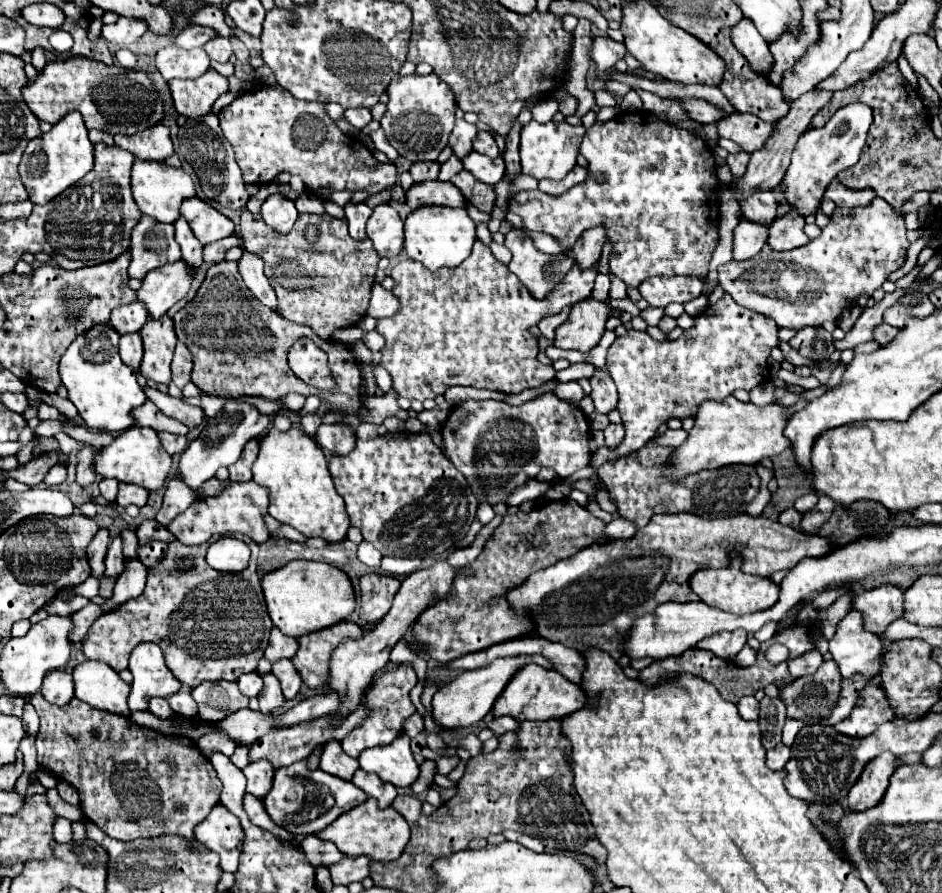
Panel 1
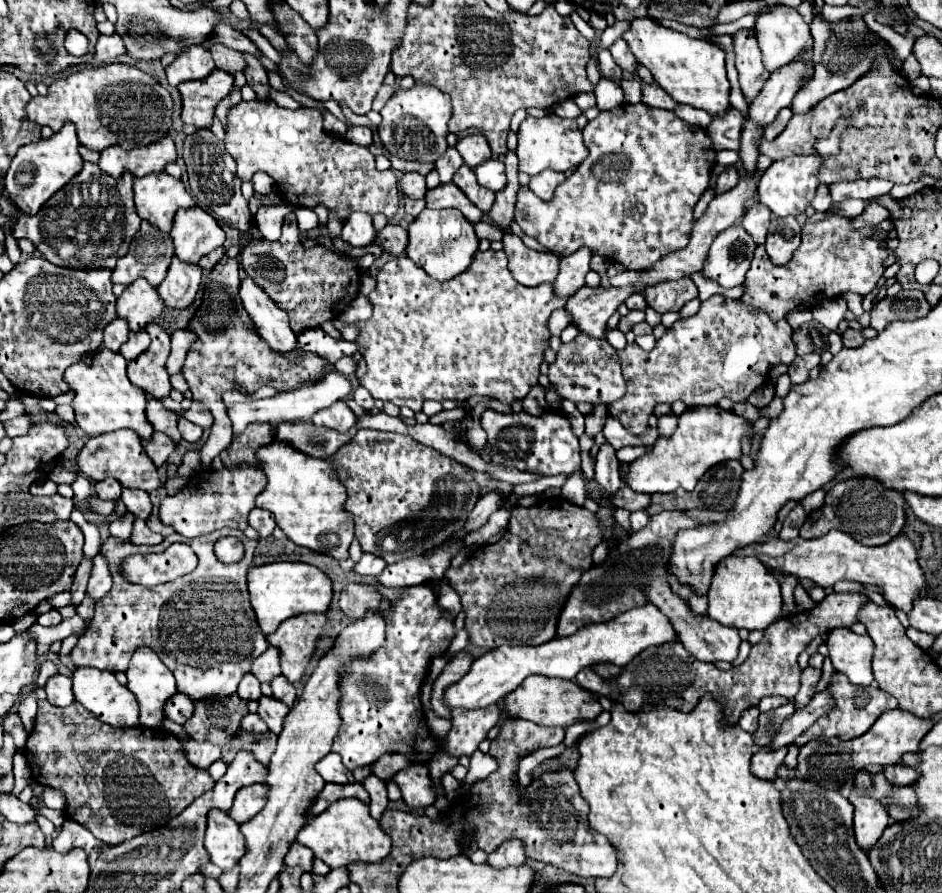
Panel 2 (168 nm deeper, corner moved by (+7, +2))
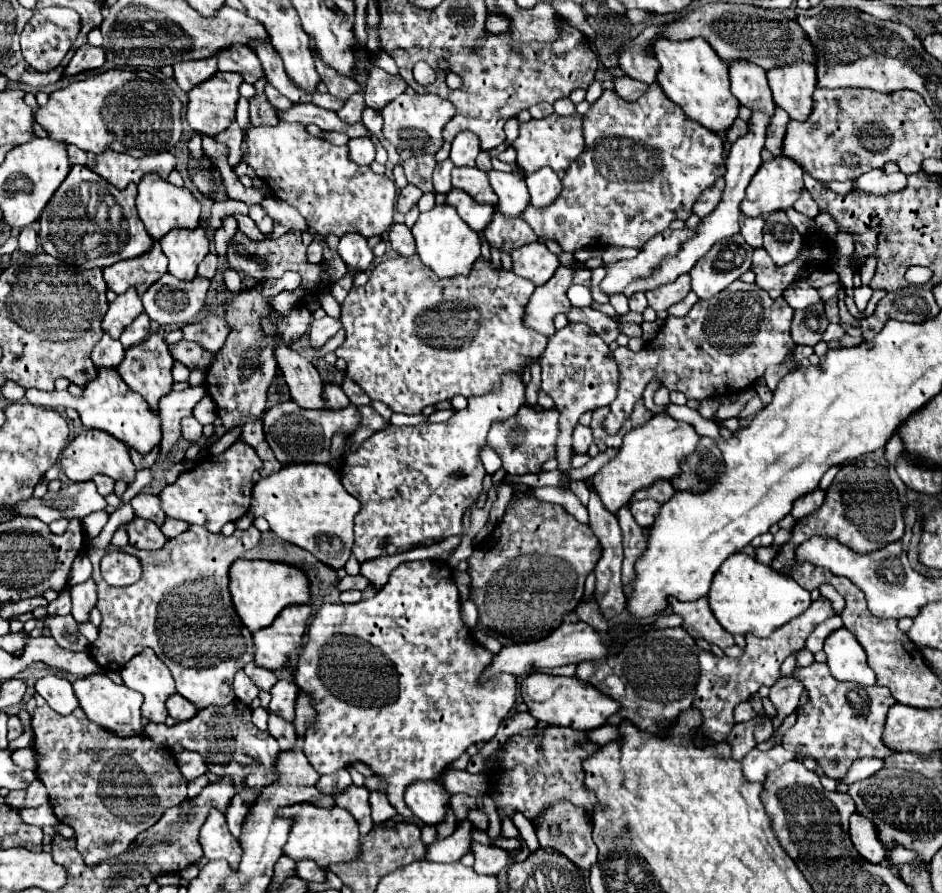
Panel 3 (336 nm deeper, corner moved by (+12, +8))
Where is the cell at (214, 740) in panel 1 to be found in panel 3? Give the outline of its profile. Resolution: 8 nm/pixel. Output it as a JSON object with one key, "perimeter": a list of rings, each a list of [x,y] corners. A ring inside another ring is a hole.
{"perimeter":[[[182,751],[180,755],[176,755],[176,763],[186,781],[194,781],[208,771],[204,759],[200,755],[194,755],[192,751]]]}

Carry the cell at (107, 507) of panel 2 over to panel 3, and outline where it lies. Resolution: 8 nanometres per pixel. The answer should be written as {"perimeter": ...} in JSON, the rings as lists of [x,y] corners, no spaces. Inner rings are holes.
{"perimeter":[[[94,481],[70,483],[58,493],[48,491],[42,499],[28,499],[26,503],[16,505],[20,515],[34,515],[44,523],[56,519],[84,519],[86,515],[106,509],[106,499],[96,491]]]}

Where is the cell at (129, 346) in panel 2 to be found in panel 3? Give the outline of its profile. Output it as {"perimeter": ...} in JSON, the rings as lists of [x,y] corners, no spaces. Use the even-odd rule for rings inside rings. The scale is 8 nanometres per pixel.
{"perimeter":[[[140,313],[140,315],[130,323],[130,327],[126,327],[126,331],[122,333],[120,341],[122,341],[124,347],[132,347],[132,345],[144,341],[144,339],[148,337],[148,333],[150,333],[150,317],[148,317],[146,313]]]}

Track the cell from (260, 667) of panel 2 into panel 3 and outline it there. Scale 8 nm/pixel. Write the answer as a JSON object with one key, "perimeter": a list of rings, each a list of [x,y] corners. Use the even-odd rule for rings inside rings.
{"perimeter":[[[248,663],[248,665],[244,667],[244,671],[246,671],[246,675],[258,685],[258,689],[262,689],[262,691],[270,691],[270,689],[276,685],[276,681],[278,681],[278,677],[276,677],[274,671],[262,669],[262,667],[254,665],[254,663]]]}

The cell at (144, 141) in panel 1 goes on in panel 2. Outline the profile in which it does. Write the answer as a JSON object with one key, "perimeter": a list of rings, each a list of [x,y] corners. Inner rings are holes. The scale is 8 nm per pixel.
{"perimeter":[[[165,135],[163,141],[155,141],[151,145],[135,147],[129,151],[125,151],[121,145],[111,145],[101,151],[99,167],[113,177],[119,177],[123,171],[131,171],[131,175],[143,177],[149,173],[163,171],[165,163],[175,159],[177,159],[177,151],[173,139]]]}

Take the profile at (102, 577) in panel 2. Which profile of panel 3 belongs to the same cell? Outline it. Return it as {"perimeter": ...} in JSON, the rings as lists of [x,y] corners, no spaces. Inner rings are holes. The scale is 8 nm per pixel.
{"perimeter":[[[86,581],[80,585],[74,585],[70,589],[72,595],[72,617],[78,623],[88,623],[90,621],[90,611],[96,607],[96,587],[94,581]]]}

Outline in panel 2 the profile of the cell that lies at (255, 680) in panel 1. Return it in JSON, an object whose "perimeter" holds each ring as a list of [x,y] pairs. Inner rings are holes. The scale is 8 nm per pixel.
{"perimeter":[[[245,673],[241,683],[239,683],[239,689],[237,689],[237,695],[243,697],[243,699],[259,699],[261,697],[261,689],[259,689],[259,679],[253,675],[253,673]]]}

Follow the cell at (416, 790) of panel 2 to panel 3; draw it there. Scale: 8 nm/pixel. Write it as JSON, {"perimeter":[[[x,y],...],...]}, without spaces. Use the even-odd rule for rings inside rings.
{"perimeter":[[[430,781],[430,783],[412,783],[406,789],[406,805],[414,811],[418,819],[426,825],[438,825],[446,819],[446,811],[450,807],[450,793],[444,785]]]}

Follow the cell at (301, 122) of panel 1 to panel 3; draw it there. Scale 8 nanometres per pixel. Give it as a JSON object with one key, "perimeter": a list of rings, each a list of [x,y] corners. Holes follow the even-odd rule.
{"perimeter":[[[280,121],[276,127],[250,127],[248,129],[248,147],[250,153],[242,157],[260,179],[264,179],[270,193],[300,211],[300,215],[308,221],[310,229],[318,235],[336,235],[344,237],[348,233],[360,233],[362,237],[370,239],[374,235],[382,235],[390,231],[394,207],[396,207],[396,185],[386,175],[376,175],[368,165],[360,167],[350,163],[348,147],[336,147],[326,139],[312,137],[304,125],[300,123],[286,123]]]}

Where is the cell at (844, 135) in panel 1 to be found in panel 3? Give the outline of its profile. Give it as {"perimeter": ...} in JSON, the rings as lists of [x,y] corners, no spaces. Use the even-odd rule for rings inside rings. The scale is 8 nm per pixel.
{"perimeter":[[[776,157],[772,161],[764,161],[762,167],[752,177],[752,181],[750,181],[748,189],[746,189],[746,197],[740,203],[742,215],[758,217],[758,215],[764,215],[764,213],[774,213],[774,211],[782,211],[782,209],[792,207],[792,203],[800,197],[800,193],[804,189],[802,173],[804,173],[802,167],[794,159]]]}

